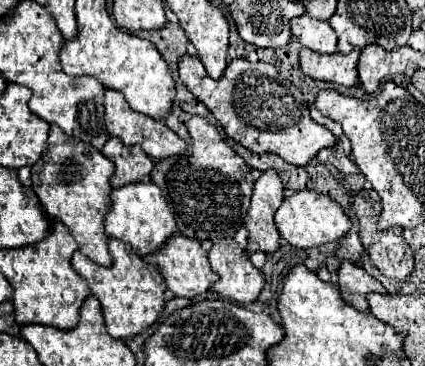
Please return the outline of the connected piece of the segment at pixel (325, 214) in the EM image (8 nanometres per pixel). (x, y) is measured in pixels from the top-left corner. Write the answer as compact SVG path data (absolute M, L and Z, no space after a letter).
M305 190L295 192L293 196L283 200L281 208L275 214L275 224L279 228L281 238L287 244L301 248L301 250L323 246L327 242L335 242L335 240L343 238L351 228L349 216L343 212L343 208L335 200L329 200L329 196L325 196L325 194L305 192Z

